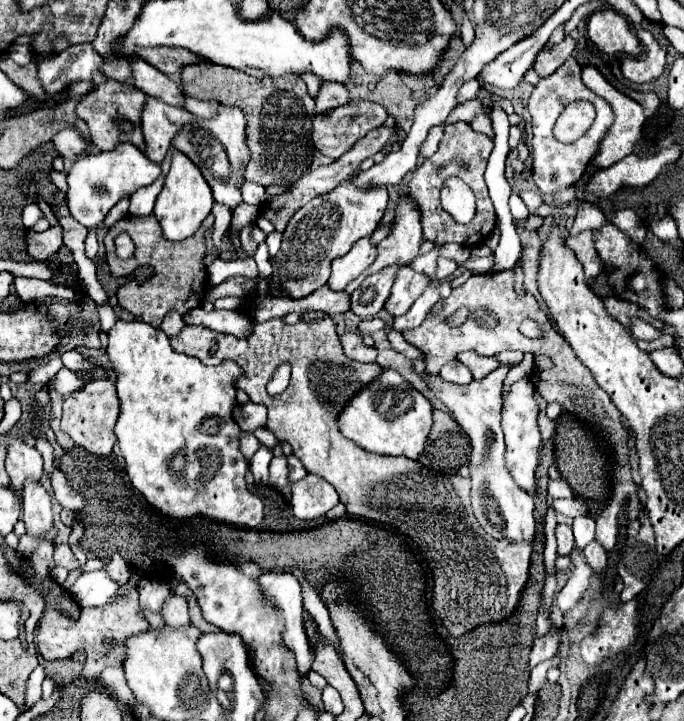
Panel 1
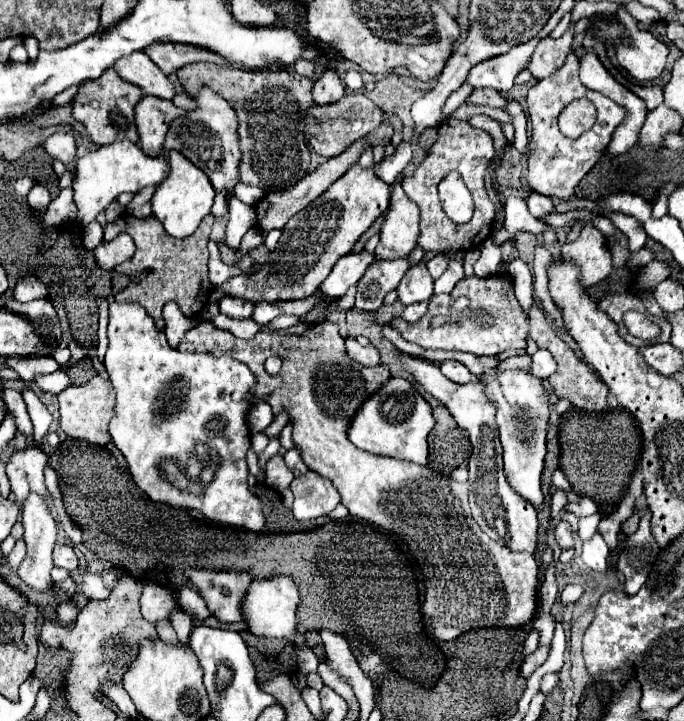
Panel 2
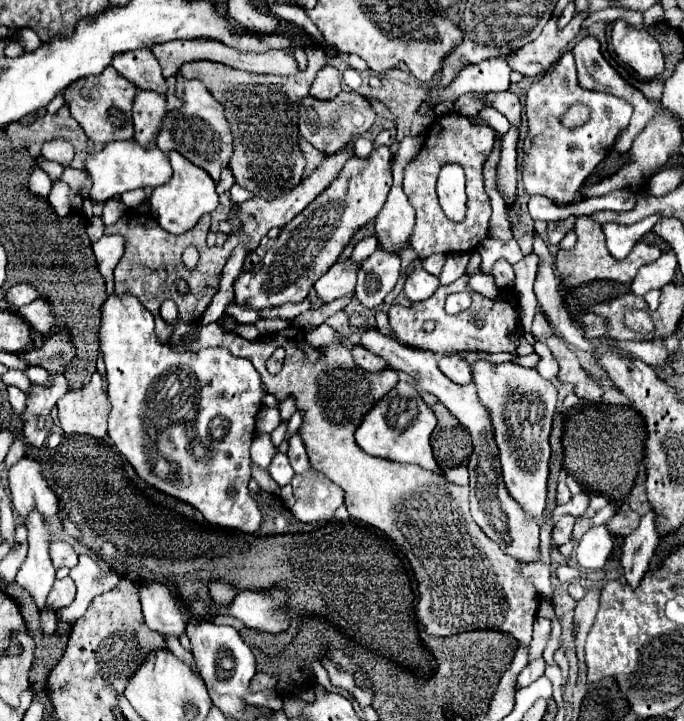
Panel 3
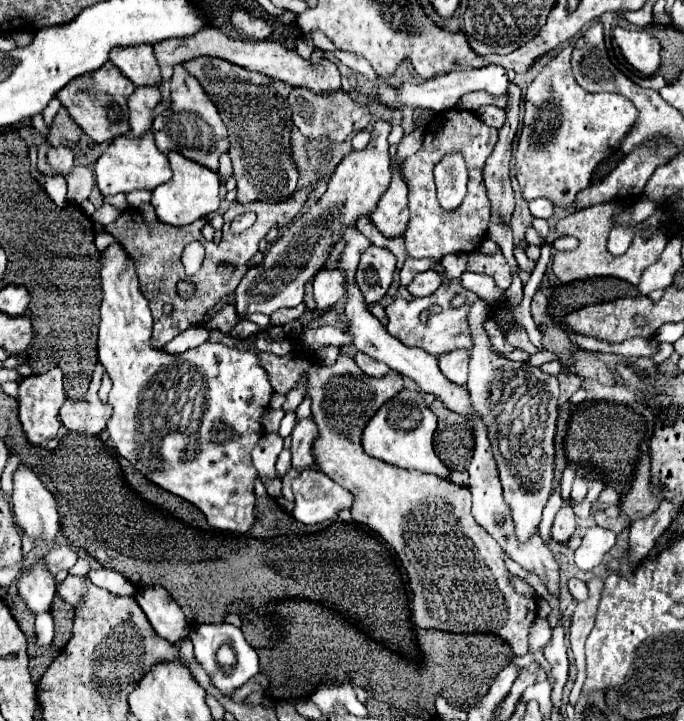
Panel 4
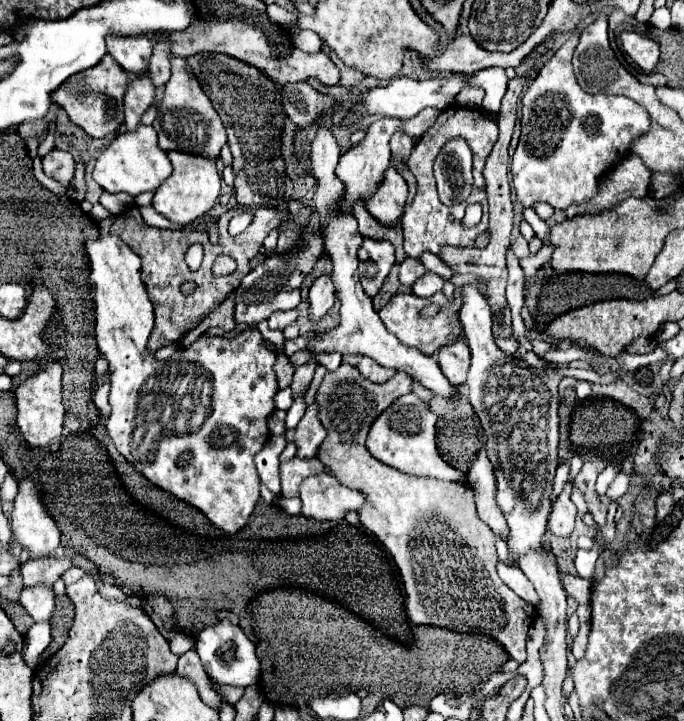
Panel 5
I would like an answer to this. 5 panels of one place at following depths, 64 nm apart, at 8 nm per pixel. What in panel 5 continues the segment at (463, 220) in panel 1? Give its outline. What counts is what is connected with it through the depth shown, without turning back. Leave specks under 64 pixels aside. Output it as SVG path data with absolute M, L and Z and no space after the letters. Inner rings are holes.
M450 140L434 162L434 178L442 204L458 204L472 190L472 152L464 140Z

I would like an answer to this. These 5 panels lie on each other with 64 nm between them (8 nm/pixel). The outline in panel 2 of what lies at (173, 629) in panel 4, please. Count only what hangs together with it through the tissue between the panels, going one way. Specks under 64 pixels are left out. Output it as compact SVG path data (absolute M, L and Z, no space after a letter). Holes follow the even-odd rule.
M148 582L148 584L144 584L140 606L142 606L144 618L148 622L156 624L158 620L168 620L170 610L176 606L176 598L168 588L164 588L156 582Z

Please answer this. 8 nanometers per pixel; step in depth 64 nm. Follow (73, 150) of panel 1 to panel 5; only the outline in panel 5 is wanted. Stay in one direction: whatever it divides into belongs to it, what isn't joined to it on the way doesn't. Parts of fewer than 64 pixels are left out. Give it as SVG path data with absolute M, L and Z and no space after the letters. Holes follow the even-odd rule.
M52 150L46 154L46 158L42 160L42 166L44 166L44 172L62 182L64 186L70 184L72 176L74 176L74 158L70 152L64 152L64 150Z

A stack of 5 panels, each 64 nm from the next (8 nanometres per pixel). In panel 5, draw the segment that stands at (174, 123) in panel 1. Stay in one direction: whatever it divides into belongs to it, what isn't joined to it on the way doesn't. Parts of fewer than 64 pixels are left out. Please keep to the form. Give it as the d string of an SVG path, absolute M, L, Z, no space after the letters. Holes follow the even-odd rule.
M132 80L126 98L124 98L124 108L126 108L126 128L134 132L140 126L142 114L152 106L156 100L156 86L152 80Z

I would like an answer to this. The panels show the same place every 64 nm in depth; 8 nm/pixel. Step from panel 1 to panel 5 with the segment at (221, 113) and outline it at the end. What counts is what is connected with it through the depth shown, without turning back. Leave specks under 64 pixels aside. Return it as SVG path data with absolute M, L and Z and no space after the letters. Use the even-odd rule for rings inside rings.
M172 58L170 64L172 78L166 84L164 100L158 104L158 116L152 124L154 130L158 132L158 146L164 152L176 150L218 160L218 154L226 144L226 128L208 96L202 92L196 76L192 76L192 68L188 68L188 62L184 58Z

